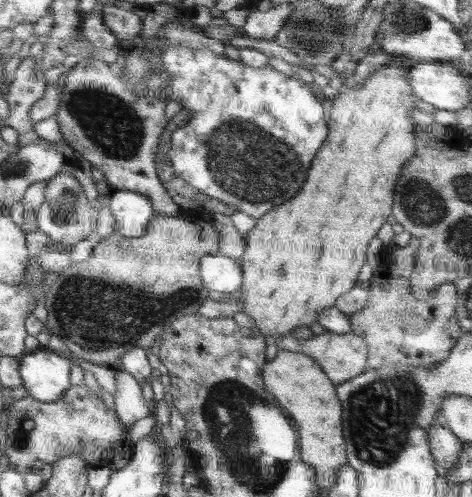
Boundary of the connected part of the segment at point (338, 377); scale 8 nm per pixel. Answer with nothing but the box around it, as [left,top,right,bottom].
[273,331,368,385]

